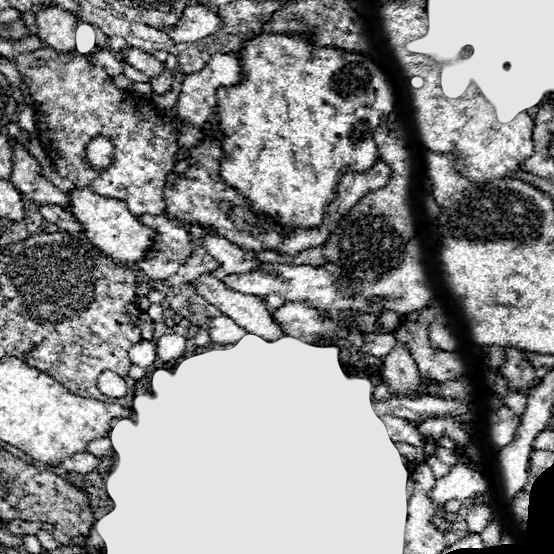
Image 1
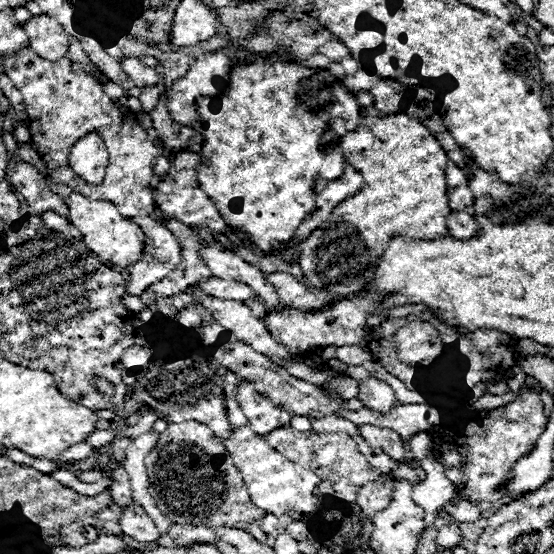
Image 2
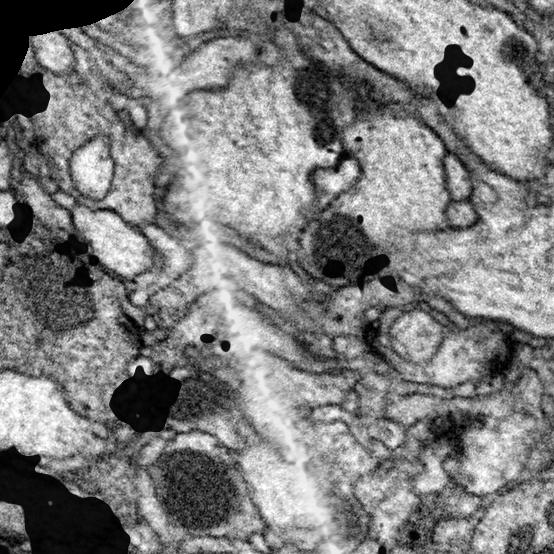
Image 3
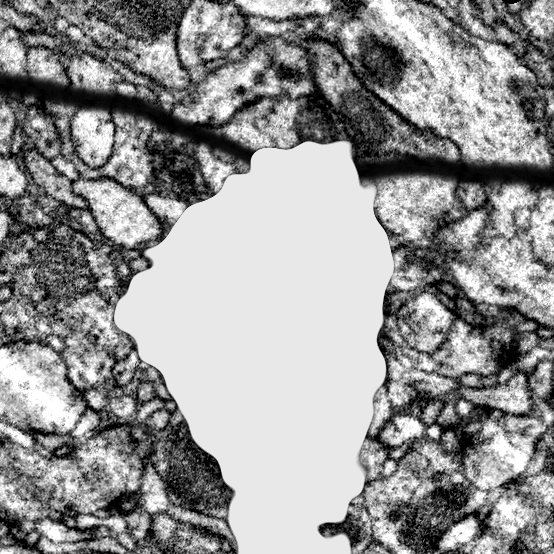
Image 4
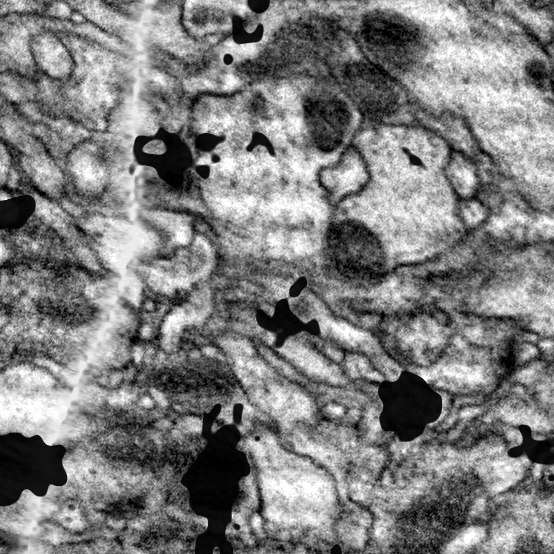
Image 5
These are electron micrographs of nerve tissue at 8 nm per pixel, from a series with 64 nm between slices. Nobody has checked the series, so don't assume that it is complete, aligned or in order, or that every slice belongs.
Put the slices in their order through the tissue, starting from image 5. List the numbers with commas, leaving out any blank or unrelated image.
5, 4, 3, 2, 1

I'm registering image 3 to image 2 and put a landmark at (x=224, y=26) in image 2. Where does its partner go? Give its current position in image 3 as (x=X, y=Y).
(x=221, y=16)

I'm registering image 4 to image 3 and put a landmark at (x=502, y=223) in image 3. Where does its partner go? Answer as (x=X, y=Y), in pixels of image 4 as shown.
(x=509, y=206)

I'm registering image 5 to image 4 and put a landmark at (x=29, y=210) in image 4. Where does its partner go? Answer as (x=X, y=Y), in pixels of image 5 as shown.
(x=24, y=240)

